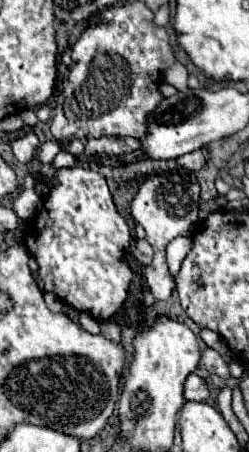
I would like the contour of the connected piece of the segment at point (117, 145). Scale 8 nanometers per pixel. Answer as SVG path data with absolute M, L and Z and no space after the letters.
M100 137L88 139L84 145L86 155L126 155L126 151L136 151L140 139L132 137Z

